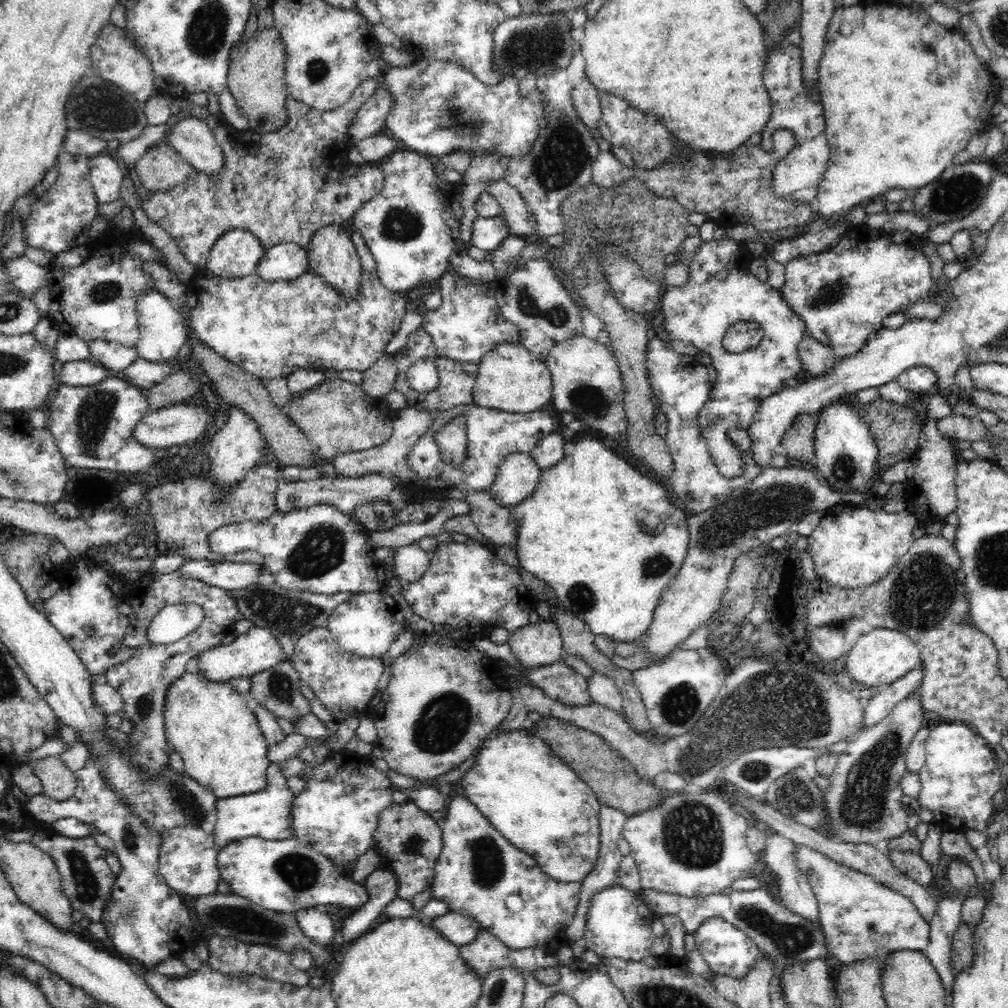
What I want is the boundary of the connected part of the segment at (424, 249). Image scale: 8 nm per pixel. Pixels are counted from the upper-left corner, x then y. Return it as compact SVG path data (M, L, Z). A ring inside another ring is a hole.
M399 148L392 154L385 157L382 161L378 163L380 169L382 169L382 174L384 175L384 184L382 190L374 198L364 202L363 206L360 206L354 216L354 224L356 232L360 233L360 236L366 241L368 249L370 249L373 258L376 259L377 271L379 272L379 280L383 283L383 286L387 290L392 290L393 292L399 293L401 291L410 291L410 288L414 288L418 282L422 283L422 280L437 280L441 278L444 274L451 271L451 257L452 254L458 248L462 247L460 242L460 218L462 218L463 207L460 206L460 202L454 202L459 185L449 183L444 181L444 178L440 178L439 174L436 174L435 164L430 161L431 156L425 154L420 154L414 152L413 150L408 150L406 148Z

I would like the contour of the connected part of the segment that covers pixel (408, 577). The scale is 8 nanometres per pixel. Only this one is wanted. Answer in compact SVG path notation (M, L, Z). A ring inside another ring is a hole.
M417 543L401 546L394 552L394 575L400 584L415 581L425 573L429 565L429 556Z

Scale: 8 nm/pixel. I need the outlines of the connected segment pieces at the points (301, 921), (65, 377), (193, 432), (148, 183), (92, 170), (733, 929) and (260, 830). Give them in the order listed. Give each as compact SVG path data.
M304 907L293 912L297 924L300 925L302 932L312 939L314 943L328 946L334 942L335 924L323 909L319 907Z
M88 360L68 361L58 368L59 383L70 386L92 386L108 376L104 365Z
M187 402L148 412L132 432L136 441L148 447L175 450L182 444L194 442L206 432L210 414L206 408Z
M170 145L150 147L135 164L140 185L149 191L166 190L184 182L194 171Z
M105 151L89 158L89 179L99 203L108 204L121 196L124 174L123 166L113 152Z
M719 916L703 920L700 928L697 928L693 935L695 936L696 949L702 954L715 975L741 980L762 958L761 950L744 931Z
M272 763L268 768L267 784L264 790L219 799L216 804L217 821L215 824L215 843L222 848L228 843L239 841L243 838L260 837L265 839L291 839L292 830L292 806L294 806L294 794L288 789L288 778L284 776L278 764Z

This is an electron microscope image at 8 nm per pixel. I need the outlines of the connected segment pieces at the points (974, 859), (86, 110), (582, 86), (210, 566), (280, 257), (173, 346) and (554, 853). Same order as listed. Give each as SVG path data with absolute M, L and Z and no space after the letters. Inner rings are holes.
M943 831L940 841L941 850L944 854L950 854L950 856L961 856L962 859L966 859L969 865L973 868L977 881L980 885L985 882L985 871L982 867L982 860L976 853L976 849L970 846L966 835L963 832L958 831Z
M86 74L74 86L66 102L66 126L69 130L80 130L104 140L119 140L122 143L134 140L148 126L145 115L145 103L134 98L126 89L113 82L106 81L94 74Z
M588 77L581 79L571 90L571 101L584 125L594 132L599 125L601 113L598 92Z
M190 559L178 571L188 579L224 587L224 590L242 590L260 580L264 567L246 562L215 562L208 559Z
M285 242L266 249L261 262L254 275L261 276L267 282L278 282L278 280L292 280L298 278L309 270L309 256L306 247L295 242Z
M157 290L140 291L136 295L136 308L139 323L139 340L135 344L138 358L147 361L164 363L170 358L181 358L186 355L187 336L185 320L178 308L164 294Z
M496 728L490 731L488 738L484 738L484 742L478 748L478 754L476 760L473 762L473 766L466 772L464 778L461 780L462 788L464 788L464 794L485 816L485 818L496 827L496 830L500 831L508 841L512 842L512 845L516 845L518 849L526 851L526 853L532 854L532 857L536 858L536 862L539 862L541 869L551 876L551 878L557 878L561 882L581 882L594 870L594 865L597 863L599 850L600 850L600 806L601 803L596 799L594 791L591 787L583 782L573 771L572 767L569 767L568 763L565 763L563 759L552 751L551 746L545 742L544 738L533 735L532 730L528 728L518 728L514 730L496 730Z

